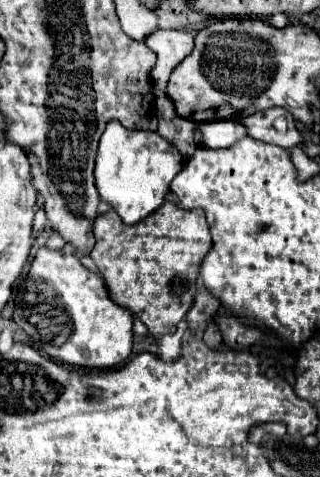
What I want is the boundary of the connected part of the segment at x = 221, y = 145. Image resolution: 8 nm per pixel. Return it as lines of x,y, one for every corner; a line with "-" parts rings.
234,119
202,123
200,131
204,137
204,145
210,149
226,149
232,147
238,139
246,137
246,127
238,125
238,121

